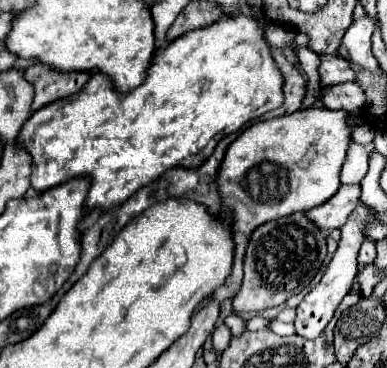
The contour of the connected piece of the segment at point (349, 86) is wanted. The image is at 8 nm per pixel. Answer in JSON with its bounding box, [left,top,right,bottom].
[324,82,366,110]

